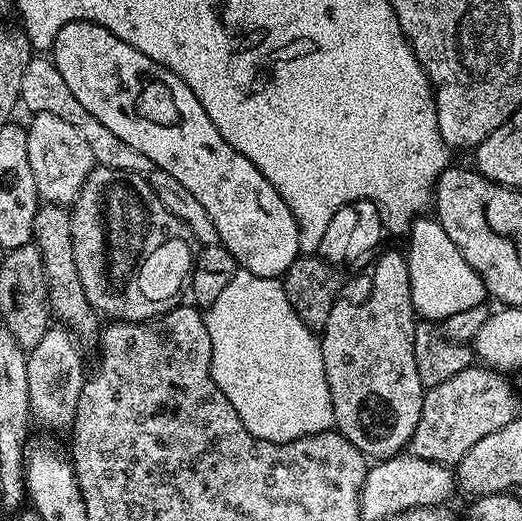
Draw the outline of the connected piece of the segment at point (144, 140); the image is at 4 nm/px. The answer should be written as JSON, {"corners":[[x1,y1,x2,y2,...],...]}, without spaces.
{"corners":[[86,20,71,22,59,30,59,34,53,39,51,59,53,65,59,70,59,74,63,74,63,82,67,82,68,88,71,89,71,94,75,94,75,98,79,98,79,106,83,106,83,110,87,110,87,114,99,118,99,122,103,122,103,126,107,126,107,130,111,130,111,134,116,134,118,138,123,138,123,142,127,142,127,146,135,146,135,150,139,150,139,154,147,154,147,158,154,168,162,168,167,174,171,174,171,178,179,181,182,186,187,186,187,190,191,190,191,194,195,194,195,198,203,205,203,210,207,210,207,214,211,218,216,239,236,258,238,265,242,269,267,279,273,277,281,278,288,270,288,267,291,266,293,260,302,255,303,250,299,246,299,230,297,229,295,218,287,206,287,202,283,202,283,198,279,198,275,186,271,186,271,182,267,182,267,178,263,178,260,170,247,158,243,158,243,154,239,154,234,150,225,141,223,134,219,134,219,130,215,130,211,118,207,118,207,110,203,110,203,106,199,106,199,98,195,98,195,94,191,94,187,82,180,80,175,73,167,68,151,66,147,54,143,54,139,50,135,50,135,46,115,38,115,34,111,34,111,30]]}

